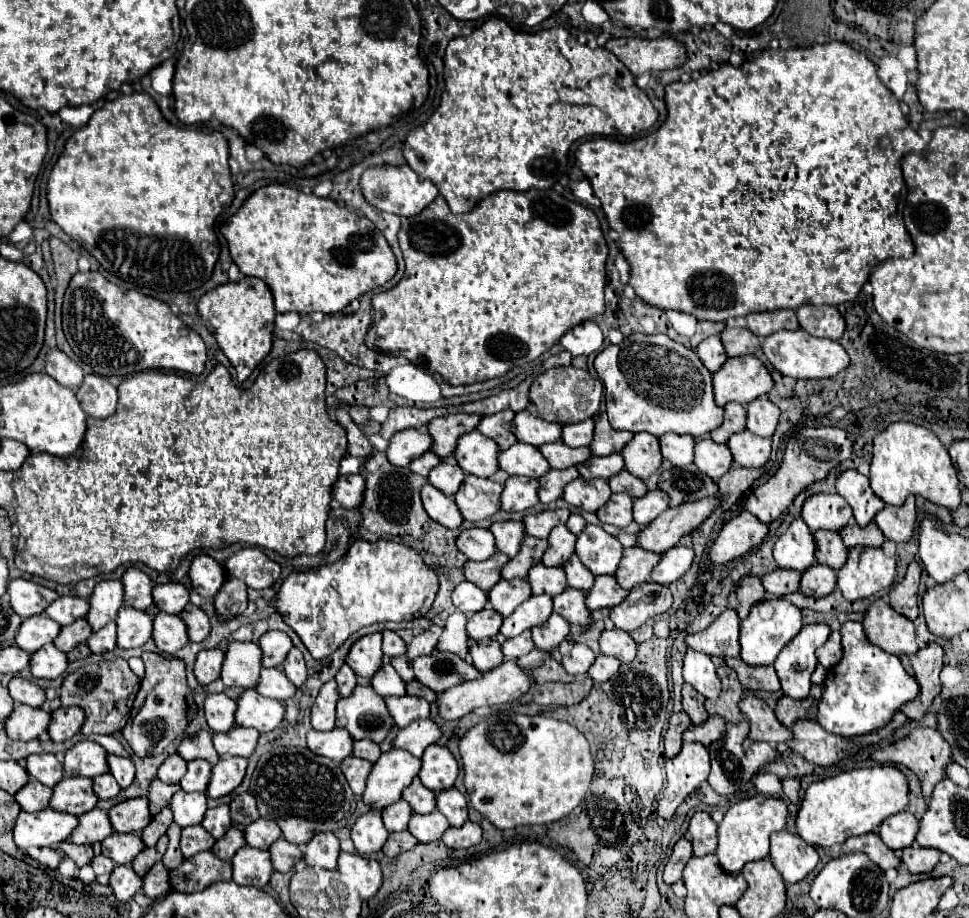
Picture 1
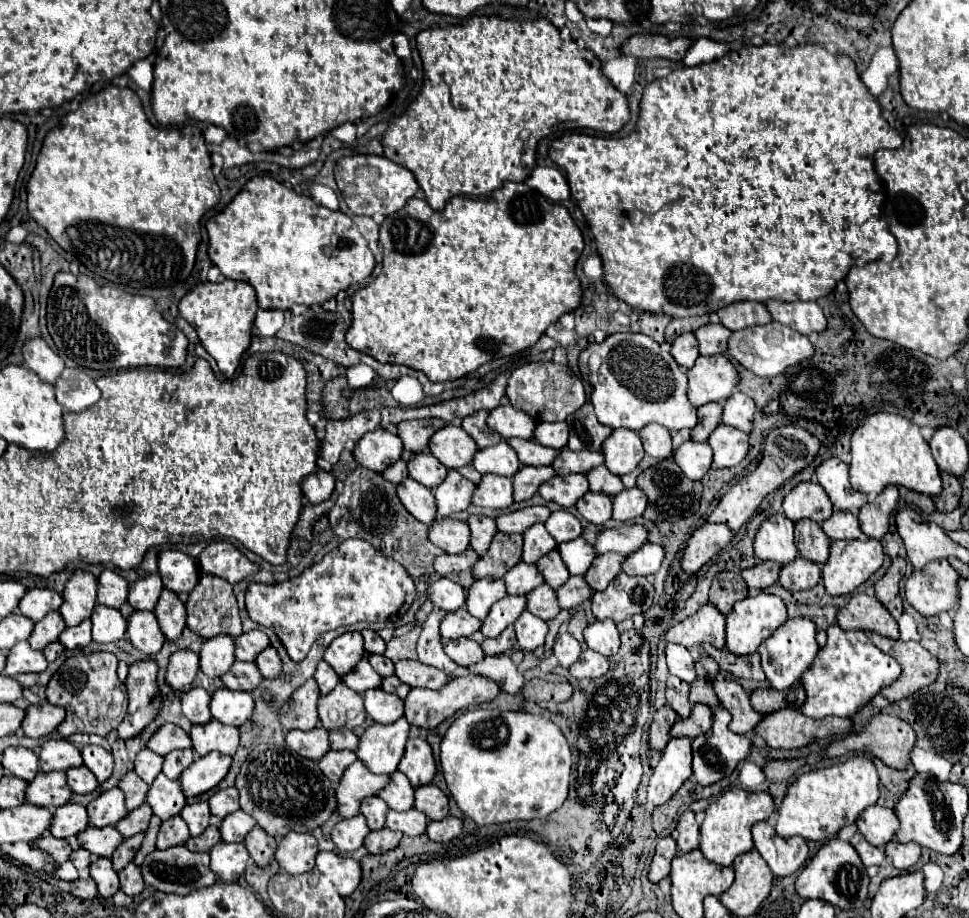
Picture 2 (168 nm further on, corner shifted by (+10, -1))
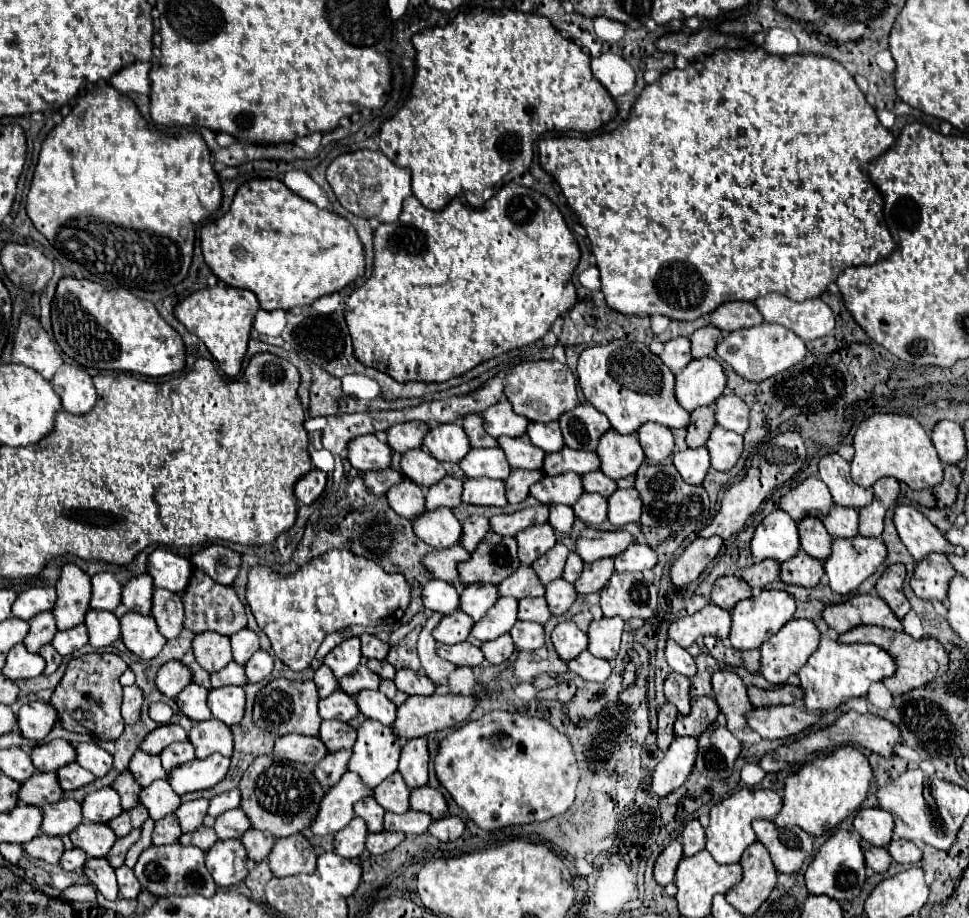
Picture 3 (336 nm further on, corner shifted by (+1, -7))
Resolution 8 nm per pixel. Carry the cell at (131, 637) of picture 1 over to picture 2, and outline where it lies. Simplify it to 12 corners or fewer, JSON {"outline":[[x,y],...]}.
{"outline":[[93,609],[91,637],[115,643],[125,637],[127,621],[119,609]]}

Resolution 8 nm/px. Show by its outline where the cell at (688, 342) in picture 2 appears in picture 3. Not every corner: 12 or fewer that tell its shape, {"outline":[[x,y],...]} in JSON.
{"outline":[[670,339],[660,353],[674,373],[692,361],[690,339]]}

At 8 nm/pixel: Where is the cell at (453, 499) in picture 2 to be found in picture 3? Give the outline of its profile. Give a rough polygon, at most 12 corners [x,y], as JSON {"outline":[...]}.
{"outline":[[444,477],[426,493],[426,509],[462,505],[462,481]]}

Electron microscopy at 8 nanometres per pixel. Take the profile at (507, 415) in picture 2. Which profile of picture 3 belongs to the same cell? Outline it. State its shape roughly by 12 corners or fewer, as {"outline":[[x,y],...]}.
{"outline":[[506,399],[484,411],[486,433],[524,437],[530,423]]}

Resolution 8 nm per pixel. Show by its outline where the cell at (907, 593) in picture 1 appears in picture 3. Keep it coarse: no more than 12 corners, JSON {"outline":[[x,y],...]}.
{"outline":[[892,565],[876,583],[876,593],[898,619],[910,611],[902,591],[906,567]]}

